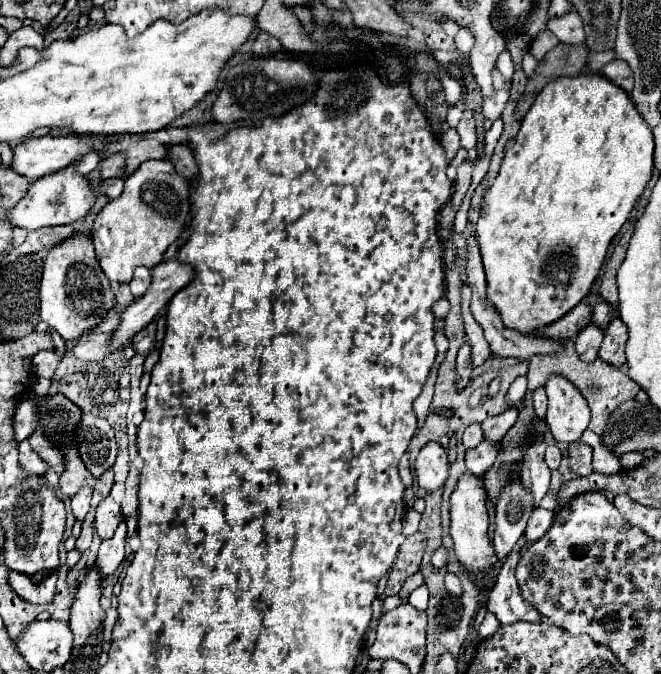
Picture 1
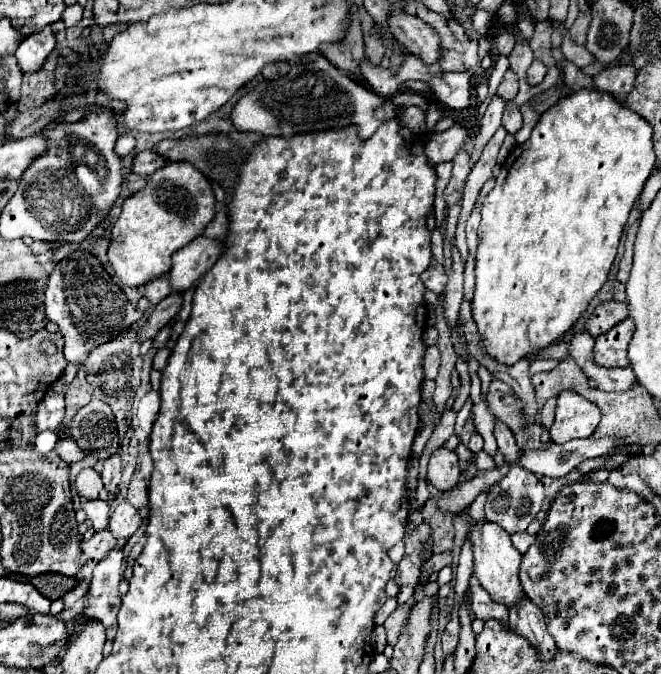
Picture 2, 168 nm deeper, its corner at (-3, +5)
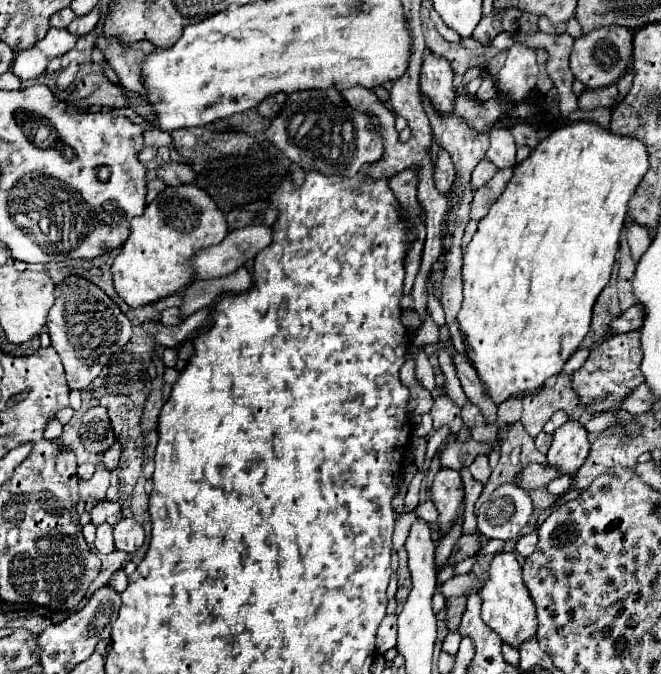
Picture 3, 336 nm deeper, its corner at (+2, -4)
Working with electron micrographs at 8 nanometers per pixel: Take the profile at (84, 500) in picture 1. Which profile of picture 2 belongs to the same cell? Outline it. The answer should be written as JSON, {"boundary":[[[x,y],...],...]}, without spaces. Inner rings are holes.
{"boundary":[[[86,500],[82,504],[88,520],[94,524],[94,530],[108,530],[108,518],[110,518],[110,504],[104,500]]]}

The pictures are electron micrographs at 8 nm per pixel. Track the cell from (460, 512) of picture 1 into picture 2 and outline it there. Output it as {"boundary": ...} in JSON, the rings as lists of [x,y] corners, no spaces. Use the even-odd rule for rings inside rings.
{"boundary":[[[484,522],[482,526],[472,524],[468,538],[472,540],[474,546],[474,574],[478,576],[482,588],[490,594],[490,598],[496,604],[504,604],[508,608],[516,606],[524,598],[524,590],[518,580],[518,566],[522,554],[512,546],[510,534],[504,532],[498,524]]]}

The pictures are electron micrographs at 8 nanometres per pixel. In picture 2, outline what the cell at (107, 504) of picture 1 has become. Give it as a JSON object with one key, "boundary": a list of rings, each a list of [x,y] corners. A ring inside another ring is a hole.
{"boundary":[[[122,502],[110,516],[110,532],[118,540],[128,540],[142,526],[138,510],[130,502]]]}

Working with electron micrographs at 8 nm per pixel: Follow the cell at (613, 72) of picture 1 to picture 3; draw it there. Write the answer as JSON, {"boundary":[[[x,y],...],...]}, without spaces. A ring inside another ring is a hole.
{"boundary":[[[607,85],[599,89],[585,89],[579,95],[579,107],[583,109],[595,109],[595,107],[613,107],[613,103],[619,99],[617,85]]]}

